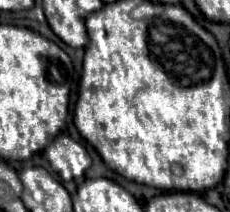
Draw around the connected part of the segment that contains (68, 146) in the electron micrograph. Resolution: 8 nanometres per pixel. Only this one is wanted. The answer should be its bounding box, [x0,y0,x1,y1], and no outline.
[45,135,91,181]

